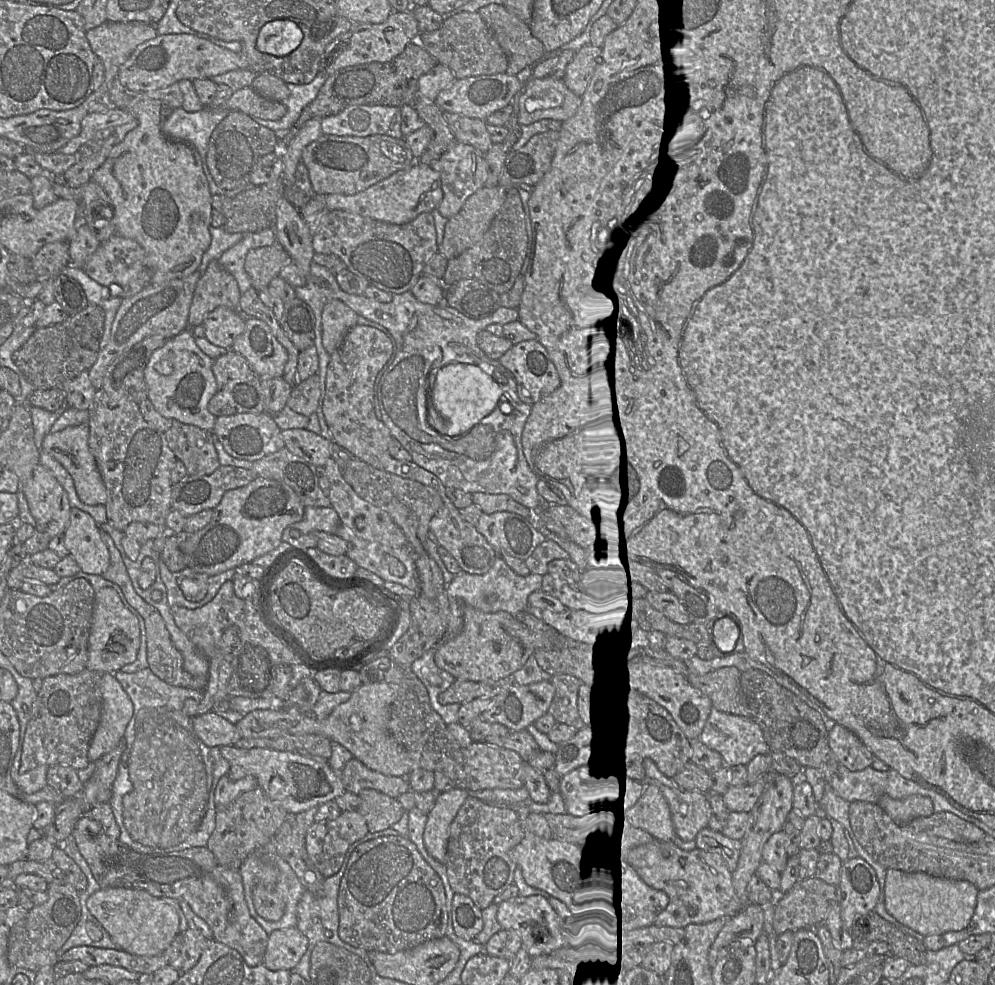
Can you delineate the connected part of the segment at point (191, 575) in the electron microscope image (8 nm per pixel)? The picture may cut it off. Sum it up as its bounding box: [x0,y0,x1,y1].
[159,559,236,609]

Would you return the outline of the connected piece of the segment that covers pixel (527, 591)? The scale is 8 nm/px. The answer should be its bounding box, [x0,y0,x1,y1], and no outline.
[424,533,542,640]

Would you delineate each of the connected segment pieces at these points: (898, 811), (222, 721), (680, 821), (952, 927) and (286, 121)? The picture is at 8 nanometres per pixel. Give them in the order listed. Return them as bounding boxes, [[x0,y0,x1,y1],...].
[[877,795,934,824],[192,711,242,747],[647,761,711,841],[884,869,979,937],[252,71,329,132]]

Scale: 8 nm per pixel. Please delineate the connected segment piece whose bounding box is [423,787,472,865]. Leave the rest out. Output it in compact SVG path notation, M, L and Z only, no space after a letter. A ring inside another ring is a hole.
M454 787L441 792L433 808L427 814L424 828L424 844L428 853L445 865L449 829L460 807L470 796L466 788Z

